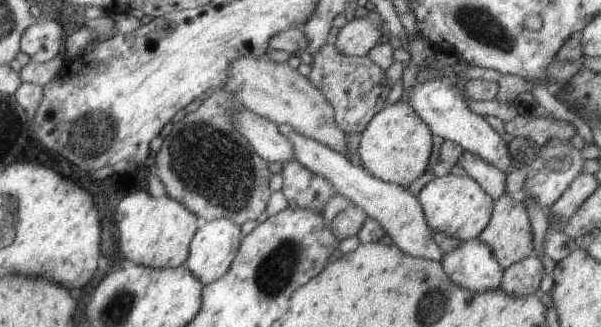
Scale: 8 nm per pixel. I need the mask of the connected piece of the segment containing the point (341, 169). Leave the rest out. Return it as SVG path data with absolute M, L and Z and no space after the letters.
M280 124L278 131L292 142L296 159L308 167L314 174L324 176L326 180L336 186L338 193L348 198L354 205L362 207L370 217L382 224L386 234L392 238L393 243L398 245L406 254L413 257L441 262L444 252L436 244L432 229L426 222L422 205L419 198L410 194L407 188L396 186L383 180L370 176L364 167L351 163L346 155L336 152L326 145L319 143L314 138L306 138L298 134L290 124Z

